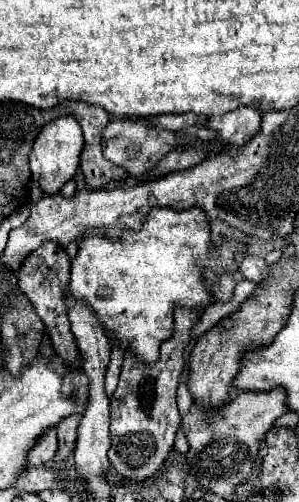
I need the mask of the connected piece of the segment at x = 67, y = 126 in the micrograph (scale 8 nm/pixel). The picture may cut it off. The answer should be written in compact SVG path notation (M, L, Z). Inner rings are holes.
M58 118L50 122L50 126L42 128L42 134L38 134L32 154L30 154L30 170L32 170L32 180L38 182L40 190L44 194L58 194L60 188L72 180L72 176L78 170L80 154L84 147L84 136L76 118Z

